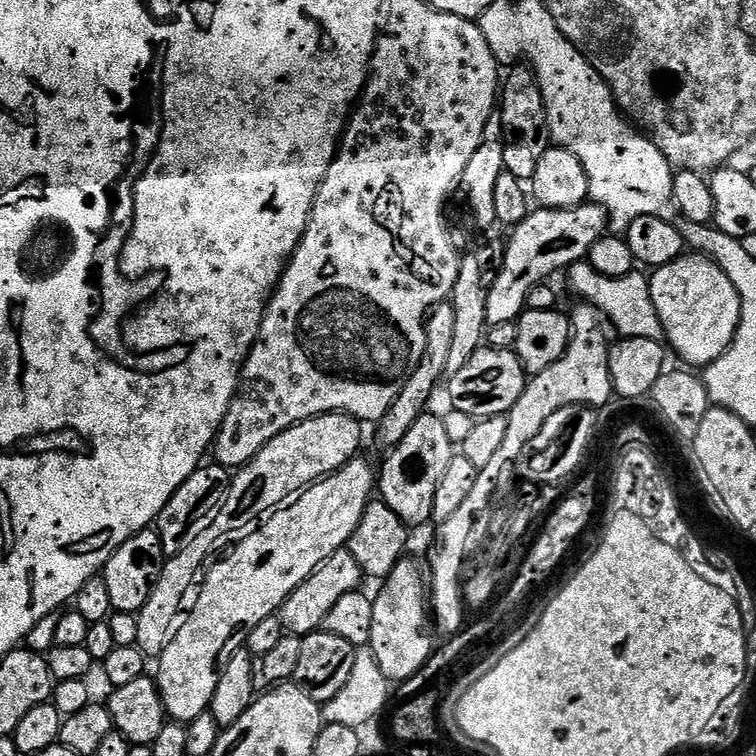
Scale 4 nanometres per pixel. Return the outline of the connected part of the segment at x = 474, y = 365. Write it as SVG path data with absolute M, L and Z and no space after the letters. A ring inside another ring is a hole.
M481 346L474 358L470 358L470 362L447 381L448 400L452 403L449 405L451 411L470 414L477 420L494 414L507 414L518 398L522 398L525 383L524 367L513 349Z

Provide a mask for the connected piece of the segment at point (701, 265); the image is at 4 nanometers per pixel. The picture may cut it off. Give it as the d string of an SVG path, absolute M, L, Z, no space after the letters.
M685 254L666 266L655 269L651 273L648 285L654 298L654 310L658 310L658 318L664 327L664 340L667 347L672 348L685 360L685 365L707 366L713 364L732 344L740 325L740 295L734 290L734 282L730 282L727 272L720 265L703 254Z

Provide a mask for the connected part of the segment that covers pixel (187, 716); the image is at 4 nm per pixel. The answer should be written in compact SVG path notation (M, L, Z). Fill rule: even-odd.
M363 458L351 460L341 466L340 471L305 488L287 506L275 509L267 518L261 519L251 531L244 534L249 536L239 537L241 540L233 546L232 552L226 553L217 564L207 565L202 576L204 592L196 596L196 616L190 617L188 624L181 628L179 625L173 631L166 650L158 658L160 673L155 673L154 676L156 683L160 685L164 711L173 721L191 722L211 709L214 690L220 677L222 657L229 651L228 643L232 640L233 649L245 647L248 632L254 630L254 626L258 626L262 618L277 615L286 598L294 594L294 590L302 586L302 582L306 582L310 574L314 574L316 567L326 562L326 558L333 556L339 548L347 545L358 522L362 522L362 514L369 500L373 499L377 484L378 472L375 467L372 469Z

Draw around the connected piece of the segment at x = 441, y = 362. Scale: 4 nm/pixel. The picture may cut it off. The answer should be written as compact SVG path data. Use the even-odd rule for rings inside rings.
M445 302L432 307L424 325L426 326L426 350L422 354L422 362L414 370L414 374L410 374L406 386L402 386L402 394L394 398L390 410L386 410L386 414L378 421L380 444L384 450L400 444L402 438L406 438L406 430L410 430L410 426L414 426L414 422L418 422L418 418L429 411L428 403L432 400L432 391L439 386L440 380L442 384L446 377L446 362L454 339L454 306L452 303Z

